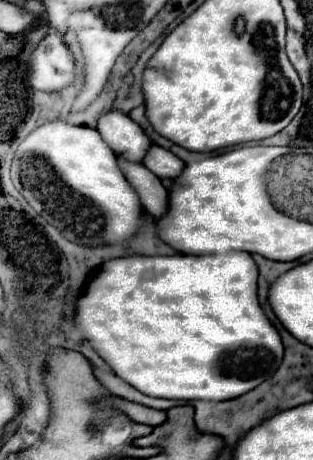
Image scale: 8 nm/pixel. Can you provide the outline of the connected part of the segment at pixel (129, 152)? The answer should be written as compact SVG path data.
M113 110L103 114L99 118L97 130L103 136L103 140L109 144L109 148L119 158L125 158L129 162L143 162L151 146L151 140L141 130L141 126L123 112Z

